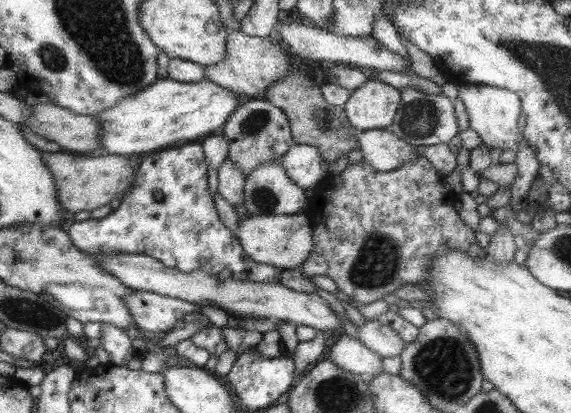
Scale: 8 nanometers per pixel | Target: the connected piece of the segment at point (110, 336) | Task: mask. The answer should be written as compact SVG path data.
M101 323L99 343L109 354L109 363L124 366L132 357L139 357L140 353L131 348L129 337L121 329Z

